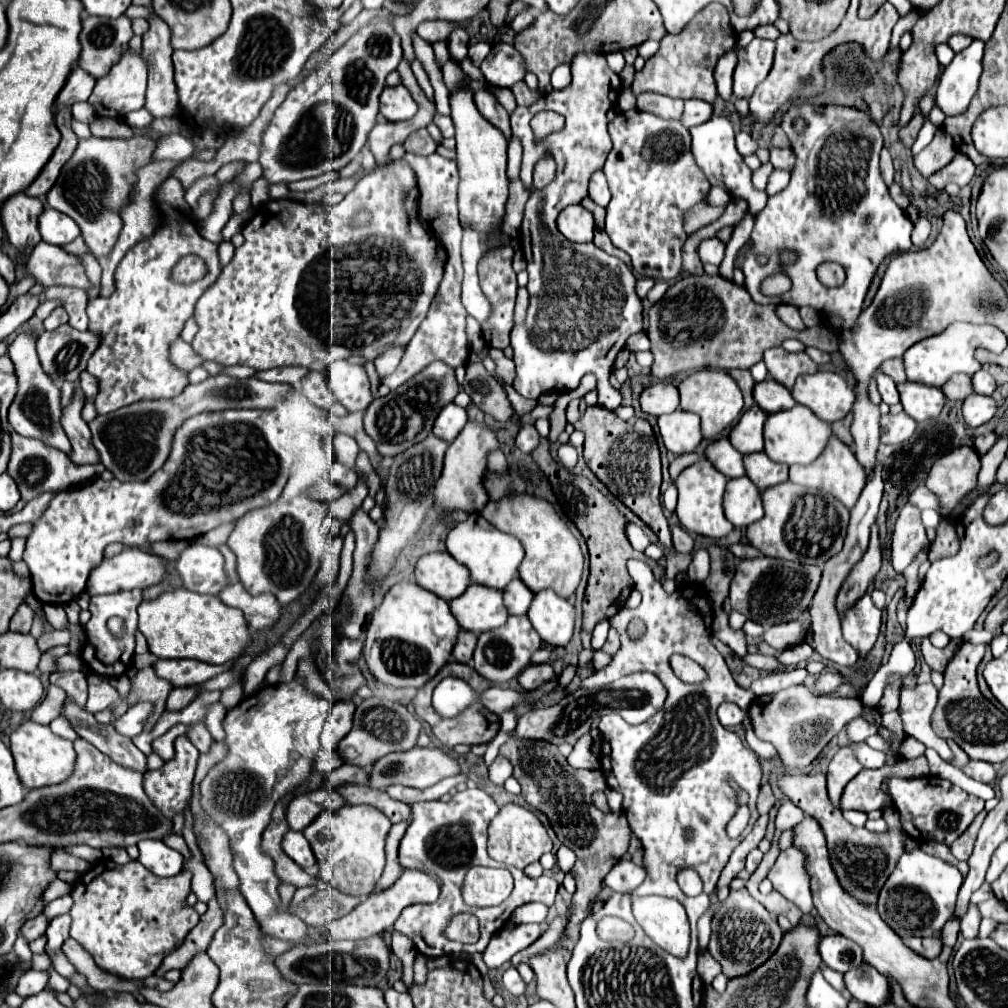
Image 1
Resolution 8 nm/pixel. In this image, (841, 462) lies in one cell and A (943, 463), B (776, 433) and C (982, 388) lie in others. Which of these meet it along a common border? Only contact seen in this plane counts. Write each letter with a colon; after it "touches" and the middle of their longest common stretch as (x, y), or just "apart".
A: apart
B: touches (817, 457)
C: apart

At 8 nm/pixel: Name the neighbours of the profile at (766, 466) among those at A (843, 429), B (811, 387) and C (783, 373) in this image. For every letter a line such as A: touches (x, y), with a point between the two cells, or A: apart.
A: apart
B: apart
C: apart

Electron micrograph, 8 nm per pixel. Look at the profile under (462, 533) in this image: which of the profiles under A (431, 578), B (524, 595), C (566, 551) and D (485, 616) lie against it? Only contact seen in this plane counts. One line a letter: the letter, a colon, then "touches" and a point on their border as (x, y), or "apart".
A: touches (461, 564)
B: touches (509, 581)
C: touches (509, 534)
D: touches (487, 586)

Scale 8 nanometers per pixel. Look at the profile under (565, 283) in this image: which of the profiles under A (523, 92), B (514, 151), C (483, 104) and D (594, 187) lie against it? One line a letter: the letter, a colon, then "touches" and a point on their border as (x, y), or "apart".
A: touches (530, 104)
B: touches (521, 145)
C: touches (510, 125)
D: touches (589, 179)

